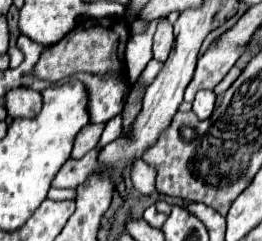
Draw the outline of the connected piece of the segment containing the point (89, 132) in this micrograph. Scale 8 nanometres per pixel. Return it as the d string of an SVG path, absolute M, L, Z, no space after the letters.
M88 124L84 126L76 140L74 140L74 150L72 150L72 158L82 158L88 150L92 150L96 144L98 144L98 138L102 134L106 124Z

